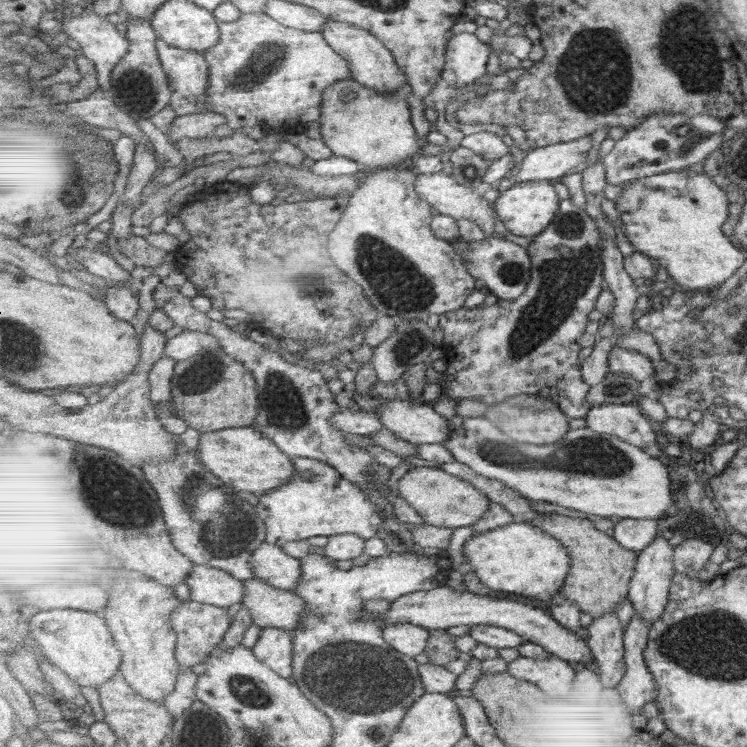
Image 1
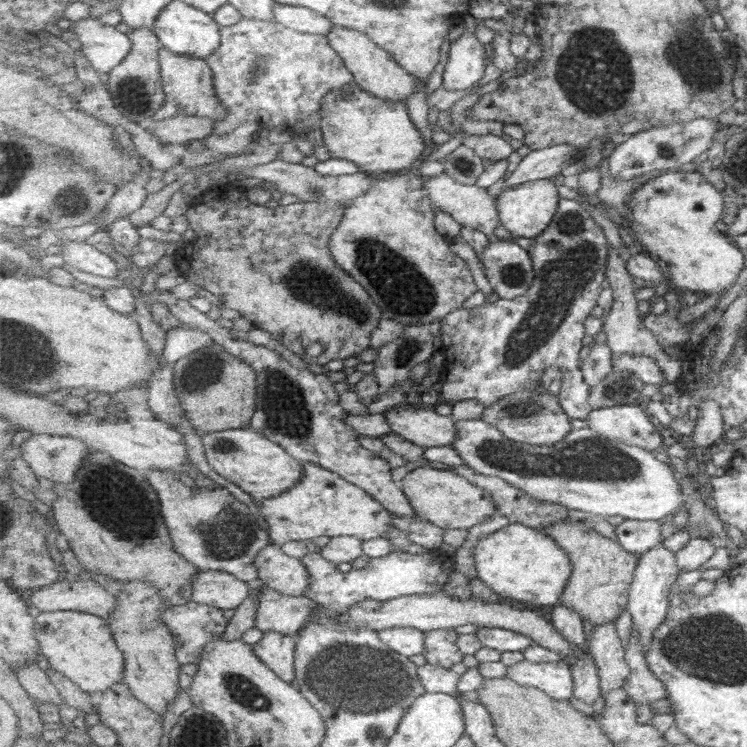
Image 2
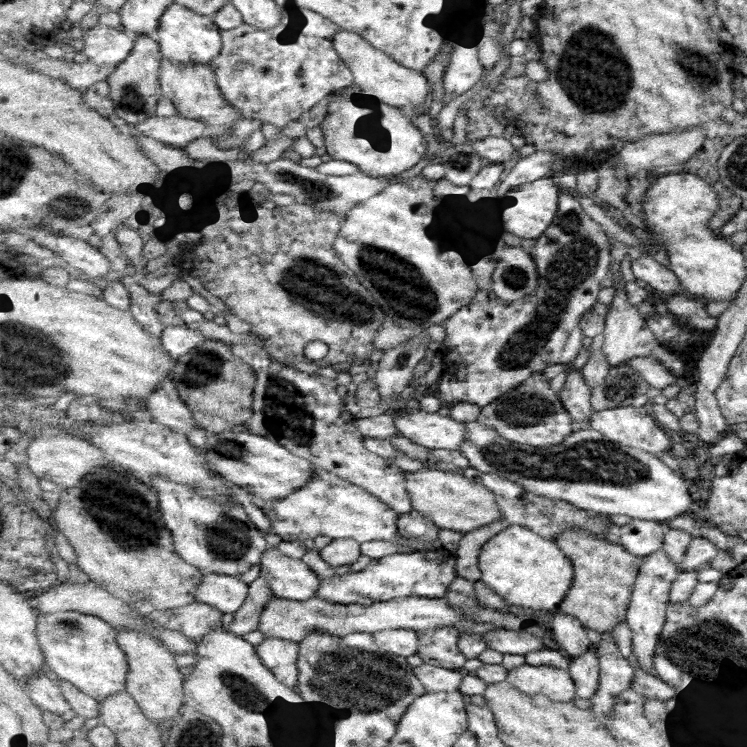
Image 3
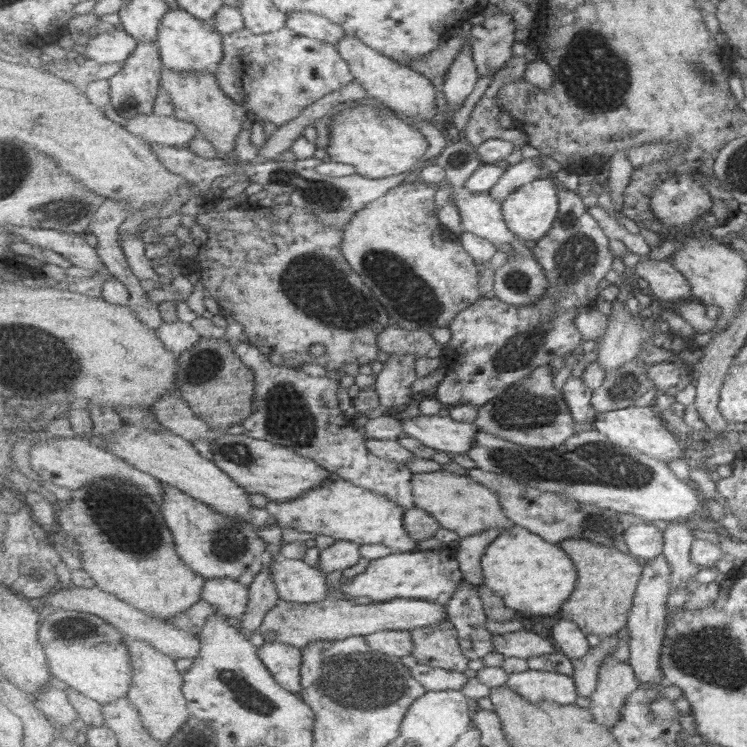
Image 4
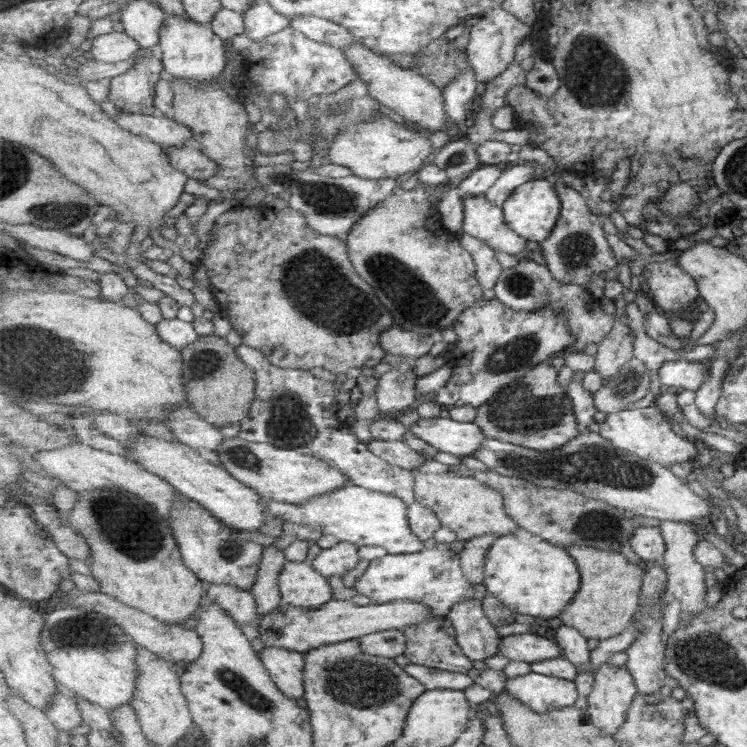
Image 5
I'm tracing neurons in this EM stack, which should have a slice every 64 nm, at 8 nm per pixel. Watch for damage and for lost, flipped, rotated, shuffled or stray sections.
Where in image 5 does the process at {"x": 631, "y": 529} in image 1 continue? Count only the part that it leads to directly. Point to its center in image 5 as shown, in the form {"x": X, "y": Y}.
{"x": 648, "y": 542}

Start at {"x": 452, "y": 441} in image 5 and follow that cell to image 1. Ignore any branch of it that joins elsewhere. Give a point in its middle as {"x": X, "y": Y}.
{"x": 419, "y": 423}

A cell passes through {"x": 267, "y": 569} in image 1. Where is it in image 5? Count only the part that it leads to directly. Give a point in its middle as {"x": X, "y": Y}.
{"x": 302, "y": 585}

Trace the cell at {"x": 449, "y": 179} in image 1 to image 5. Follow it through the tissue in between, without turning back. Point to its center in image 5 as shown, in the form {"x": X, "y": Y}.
{"x": 485, "y": 220}

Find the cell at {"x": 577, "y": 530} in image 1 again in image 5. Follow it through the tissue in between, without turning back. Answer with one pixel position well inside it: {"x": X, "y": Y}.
{"x": 611, "y": 592}

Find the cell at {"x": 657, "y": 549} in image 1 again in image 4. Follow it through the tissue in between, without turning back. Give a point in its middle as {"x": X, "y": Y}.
{"x": 648, "y": 619}

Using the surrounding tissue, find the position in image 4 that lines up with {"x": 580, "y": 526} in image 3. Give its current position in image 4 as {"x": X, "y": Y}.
{"x": 580, "y": 526}

